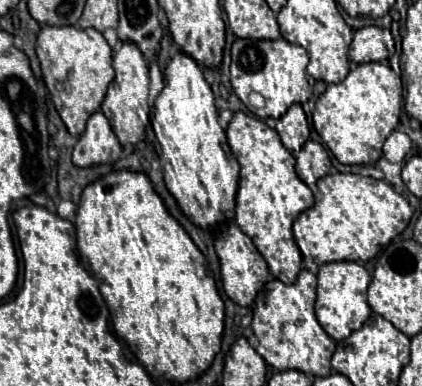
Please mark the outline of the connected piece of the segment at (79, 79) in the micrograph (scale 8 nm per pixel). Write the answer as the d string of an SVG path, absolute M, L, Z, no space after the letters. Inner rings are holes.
M44 27L38 35L36 55L58 115L68 127L70 135L80 137L86 129L88 117L100 109L102 97L106 97L106 89L114 79L110 45L96 29Z

